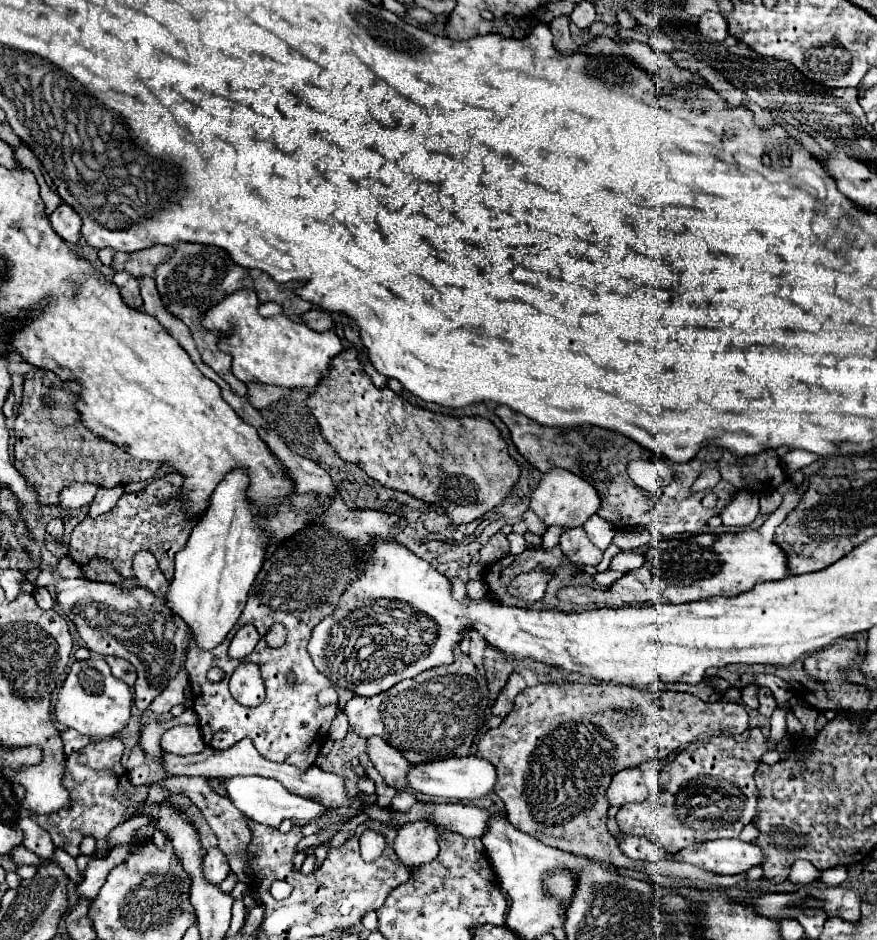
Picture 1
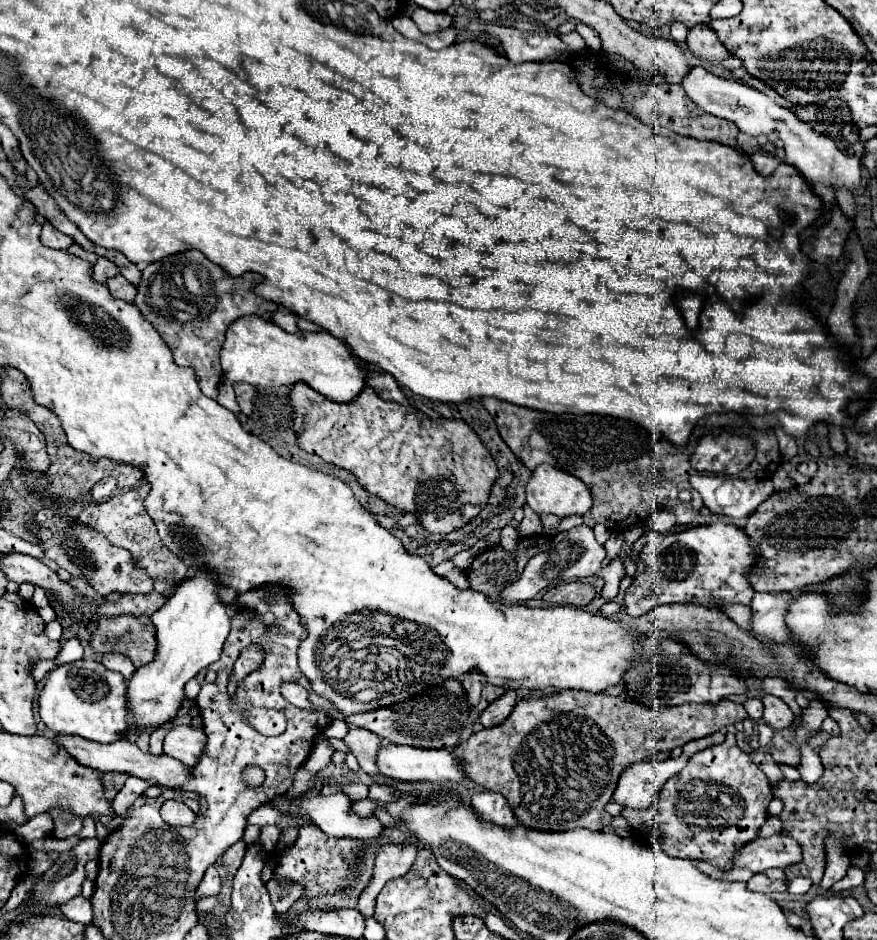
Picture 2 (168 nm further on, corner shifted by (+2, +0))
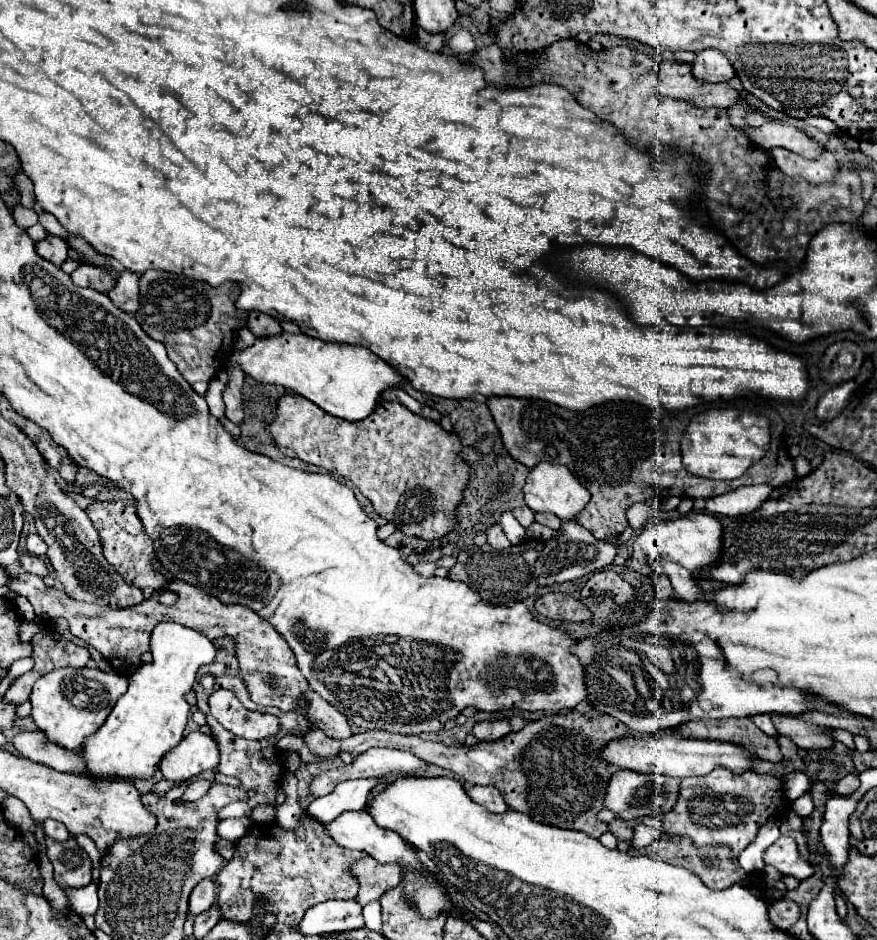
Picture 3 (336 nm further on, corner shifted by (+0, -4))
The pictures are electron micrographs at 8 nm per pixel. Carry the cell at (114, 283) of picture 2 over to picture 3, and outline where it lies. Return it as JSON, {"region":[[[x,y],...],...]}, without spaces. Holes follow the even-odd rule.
{"region":[[[122,270],[118,282],[108,292],[108,298],[114,302],[114,306],[126,310],[128,314],[134,314],[138,310],[138,274]]]}

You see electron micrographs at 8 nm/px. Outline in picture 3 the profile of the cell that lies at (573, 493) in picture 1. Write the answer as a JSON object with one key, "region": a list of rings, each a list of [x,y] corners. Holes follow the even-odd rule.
{"region":[[[540,462],[536,468],[530,470],[522,492],[524,492],[526,506],[532,512],[552,512],[560,520],[574,520],[576,514],[582,512],[582,508],[590,500],[590,492],[570,474],[570,470],[566,470],[566,466],[546,464],[546,462]]]}

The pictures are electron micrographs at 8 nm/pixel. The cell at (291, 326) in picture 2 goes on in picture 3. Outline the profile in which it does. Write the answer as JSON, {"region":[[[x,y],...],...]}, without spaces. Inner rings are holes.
{"region":[[[252,312],[250,314],[250,320],[248,320],[248,328],[258,336],[276,336],[276,334],[282,334],[282,326],[276,318],[268,316],[268,314],[260,314],[260,312]]]}

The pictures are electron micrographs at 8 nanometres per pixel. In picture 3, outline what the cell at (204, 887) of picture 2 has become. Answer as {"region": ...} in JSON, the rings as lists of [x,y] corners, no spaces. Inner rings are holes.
{"region":[[[212,878],[202,880],[190,894],[190,914],[200,914],[214,906],[216,902],[216,884]]]}

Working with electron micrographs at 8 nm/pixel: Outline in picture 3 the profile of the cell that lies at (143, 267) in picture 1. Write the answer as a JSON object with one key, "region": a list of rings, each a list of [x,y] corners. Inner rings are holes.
{"region":[[[82,264],[78,270],[72,272],[72,282],[76,286],[84,286],[84,288],[92,288],[98,292],[108,292],[114,286],[114,278],[100,266],[90,266],[90,264]]]}

